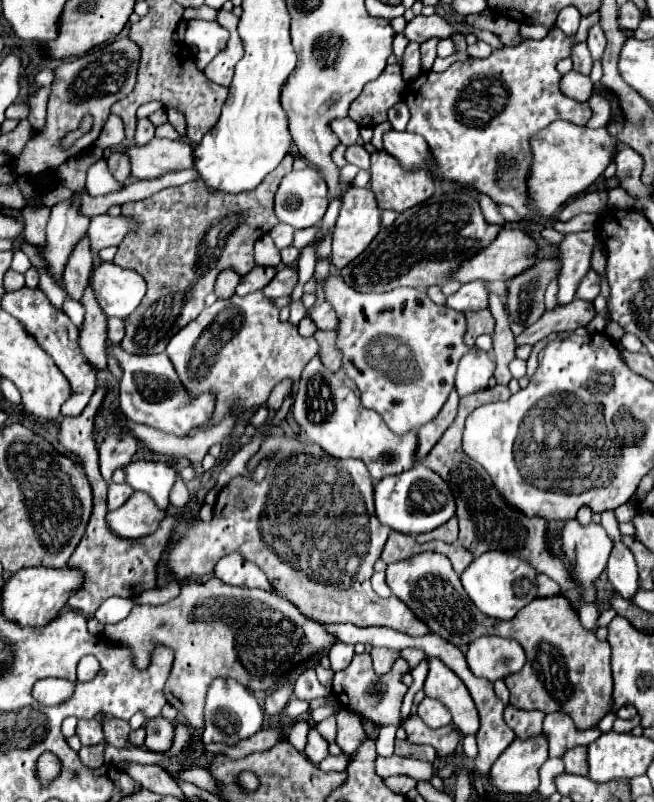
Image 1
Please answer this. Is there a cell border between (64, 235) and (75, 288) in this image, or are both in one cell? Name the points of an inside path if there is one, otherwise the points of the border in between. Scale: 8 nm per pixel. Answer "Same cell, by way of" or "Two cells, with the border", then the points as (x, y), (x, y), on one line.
Two cells, with the border (62, 276), (64, 266), (72, 253), (72, 248), (77, 244), (77, 241), (81, 241), (84, 237)

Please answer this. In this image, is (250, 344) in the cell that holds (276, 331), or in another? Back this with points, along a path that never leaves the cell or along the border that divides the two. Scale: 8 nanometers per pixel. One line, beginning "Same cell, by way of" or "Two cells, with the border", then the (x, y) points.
Same cell, by way of (266, 344)

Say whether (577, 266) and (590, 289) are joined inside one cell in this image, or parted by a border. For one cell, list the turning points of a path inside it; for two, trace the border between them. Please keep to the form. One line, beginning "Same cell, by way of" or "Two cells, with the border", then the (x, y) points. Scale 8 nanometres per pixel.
Two cells, with the border (575, 299), (576, 292), (579, 288), (580, 282), (584, 279), (584, 276), (587, 276), (587, 273), (591, 269)

